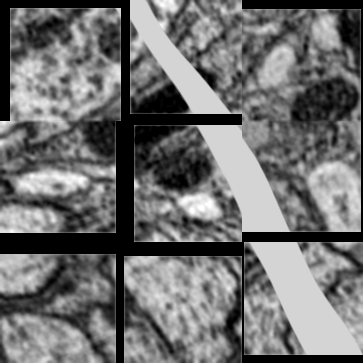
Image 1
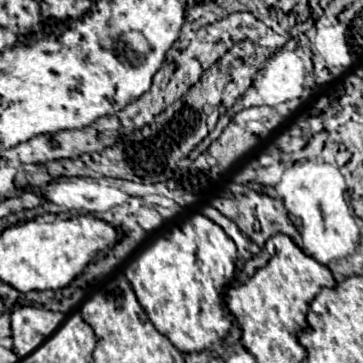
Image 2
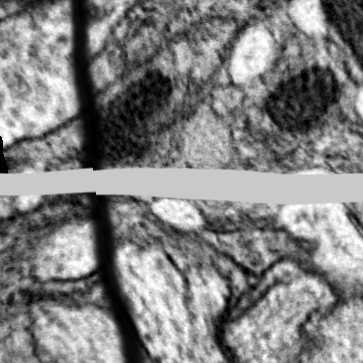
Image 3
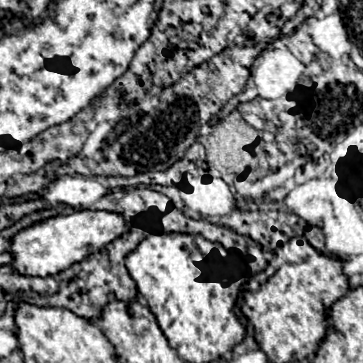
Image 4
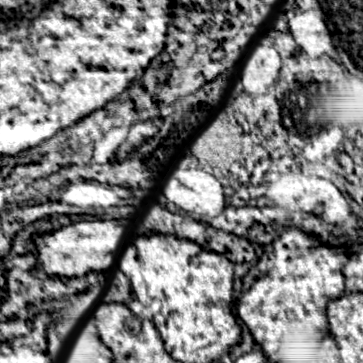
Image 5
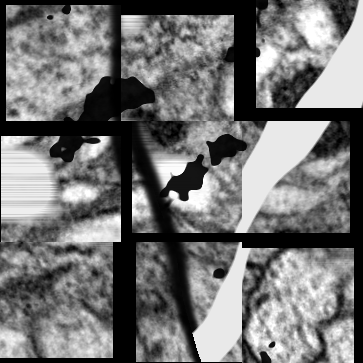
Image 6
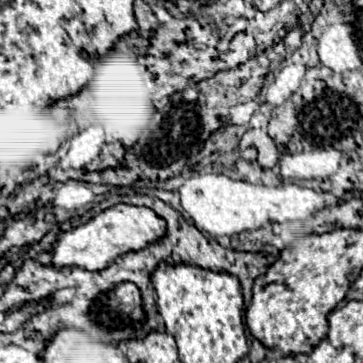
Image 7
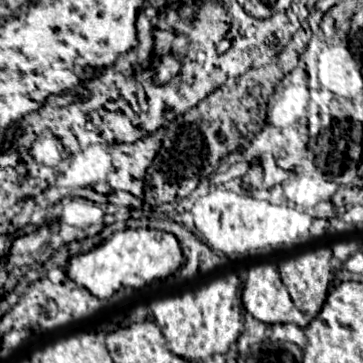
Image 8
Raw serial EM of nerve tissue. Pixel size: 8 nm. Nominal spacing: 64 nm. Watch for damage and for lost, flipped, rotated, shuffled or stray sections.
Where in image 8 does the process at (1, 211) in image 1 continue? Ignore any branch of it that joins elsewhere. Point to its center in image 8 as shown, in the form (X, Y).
(133, 257)

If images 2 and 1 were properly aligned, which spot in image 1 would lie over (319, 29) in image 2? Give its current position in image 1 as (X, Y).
(315, 15)

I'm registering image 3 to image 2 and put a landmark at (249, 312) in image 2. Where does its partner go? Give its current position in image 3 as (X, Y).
(241, 344)

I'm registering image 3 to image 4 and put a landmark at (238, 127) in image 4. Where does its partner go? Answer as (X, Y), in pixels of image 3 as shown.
(208, 122)

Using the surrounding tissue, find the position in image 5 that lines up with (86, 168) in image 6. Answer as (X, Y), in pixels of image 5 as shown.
(95, 173)

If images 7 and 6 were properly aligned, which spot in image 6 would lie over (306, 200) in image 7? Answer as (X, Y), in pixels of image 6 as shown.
(288, 199)

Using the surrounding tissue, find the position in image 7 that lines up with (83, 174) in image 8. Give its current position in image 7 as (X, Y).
(77, 158)

